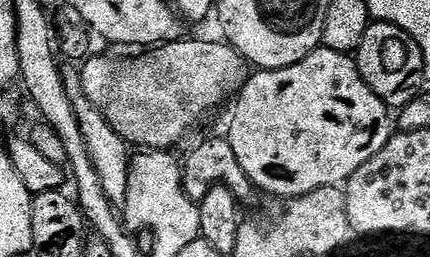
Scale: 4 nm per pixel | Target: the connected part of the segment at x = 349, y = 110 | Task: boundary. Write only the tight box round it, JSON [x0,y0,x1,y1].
[227,45,395,199]

